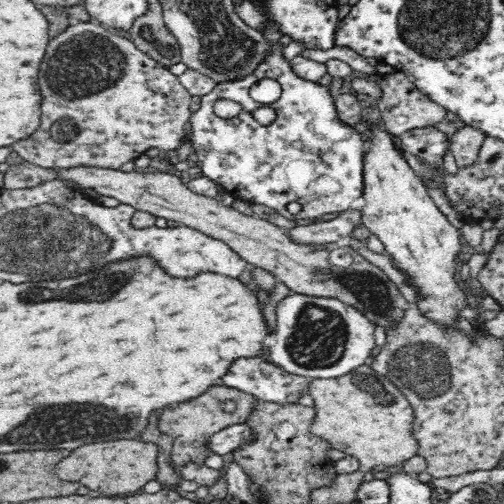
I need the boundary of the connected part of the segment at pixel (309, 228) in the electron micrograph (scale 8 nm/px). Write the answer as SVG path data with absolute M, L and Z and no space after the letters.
M348 210L340 217L327 222L306 224L306 226L296 225L295 228L286 230L288 239L294 244L342 244L351 238L352 230L362 225L362 215L358 210Z

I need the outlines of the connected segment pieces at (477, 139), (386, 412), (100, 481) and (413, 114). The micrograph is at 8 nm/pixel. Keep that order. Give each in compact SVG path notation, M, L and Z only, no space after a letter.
M466 125L452 135L451 152L459 168L470 168L476 164L480 149L482 148L485 135L481 130Z
M360 364L336 378L309 379L307 392L312 397L315 415L309 433L358 459L363 474L384 466L400 469L402 462L416 455L418 443L410 436L413 412L406 397L389 380L376 375L370 365Z
M132 438L100 441L76 448L68 458L58 462L56 474L62 480L74 480L102 494L128 494L142 488L156 474L156 444Z
M395 71L387 74L377 74L375 79L381 90L377 98L377 107L382 116L385 129L398 138L399 134L411 128L424 128L434 126L445 118L446 110L443 106L430 100L415 84L408 80L408 77L401 72Z

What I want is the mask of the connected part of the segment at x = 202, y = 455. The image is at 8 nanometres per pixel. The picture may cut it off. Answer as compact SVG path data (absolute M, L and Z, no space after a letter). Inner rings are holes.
M216 384L210 386L205 393L199 394L196 398L168 405L160 410L157 425L162 432L173 437L171 460L175 462L176 468L184 466L183 464L187 462L202 463L210 455L210 452L205 450L207 438L227 426L244 423L254 403L258 401L259 399L247 392ZM228 398L235 400L237 408L231 413L224 413L220 409L220 403Z

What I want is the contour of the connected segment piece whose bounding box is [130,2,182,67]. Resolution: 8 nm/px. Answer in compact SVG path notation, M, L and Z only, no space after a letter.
M148 3L148 7L148 14L136 18L130 28L133 43L138 50L164 67L180 64L180 45L165 25L160 3Z

